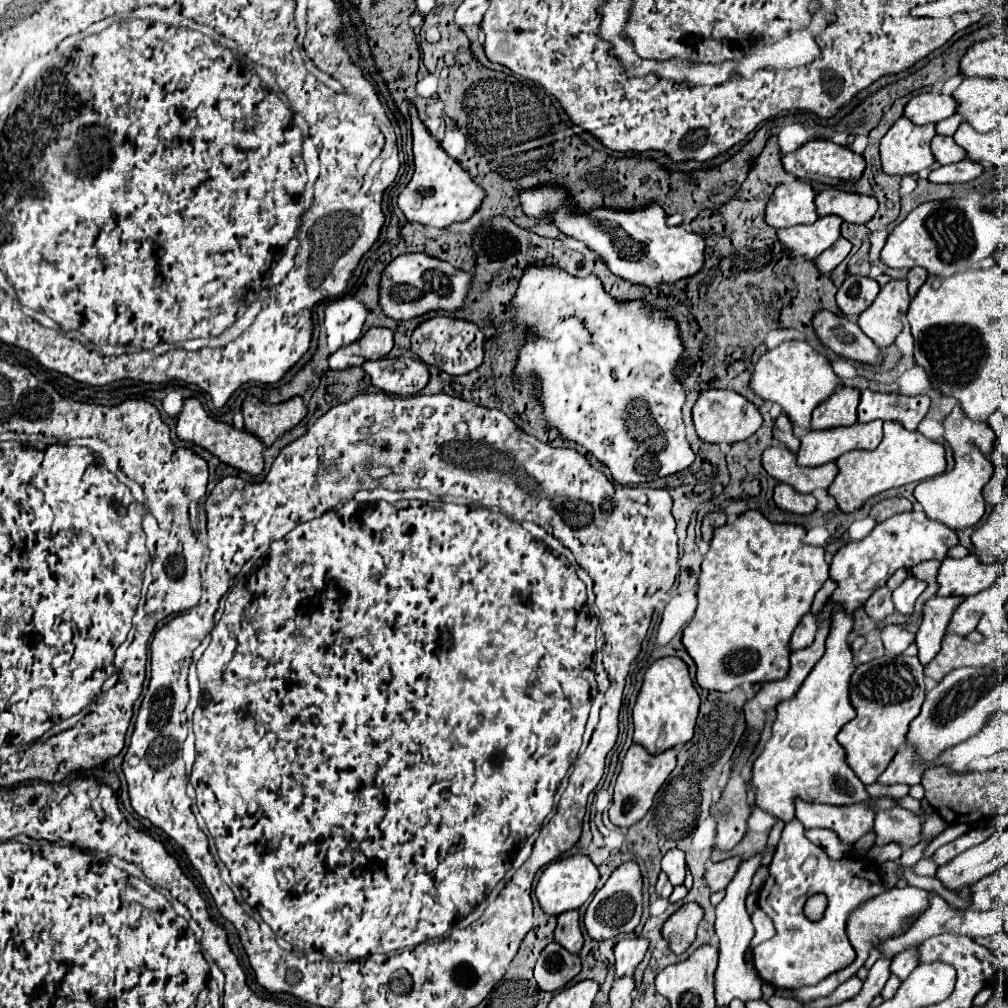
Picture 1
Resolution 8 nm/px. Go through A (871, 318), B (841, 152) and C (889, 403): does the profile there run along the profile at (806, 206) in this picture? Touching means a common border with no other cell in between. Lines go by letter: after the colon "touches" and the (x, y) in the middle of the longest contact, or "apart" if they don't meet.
A: apart
B: touches (803, 180)
C: apart

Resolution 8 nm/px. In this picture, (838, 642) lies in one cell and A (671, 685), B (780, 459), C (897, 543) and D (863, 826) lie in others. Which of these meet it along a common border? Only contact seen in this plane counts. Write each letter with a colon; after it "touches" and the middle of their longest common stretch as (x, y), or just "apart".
A: apart
B: apart
C: touches (845, 612)
D: touches (823, 803)

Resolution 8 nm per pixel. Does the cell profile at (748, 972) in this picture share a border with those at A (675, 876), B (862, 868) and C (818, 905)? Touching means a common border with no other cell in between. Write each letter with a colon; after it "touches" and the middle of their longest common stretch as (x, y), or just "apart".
A: apart
B: touches (757, 972)
C: apart

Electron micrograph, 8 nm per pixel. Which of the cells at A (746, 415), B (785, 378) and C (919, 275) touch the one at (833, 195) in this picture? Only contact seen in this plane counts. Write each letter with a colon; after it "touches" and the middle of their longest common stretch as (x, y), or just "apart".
A: apart
B: apart
C: apart

